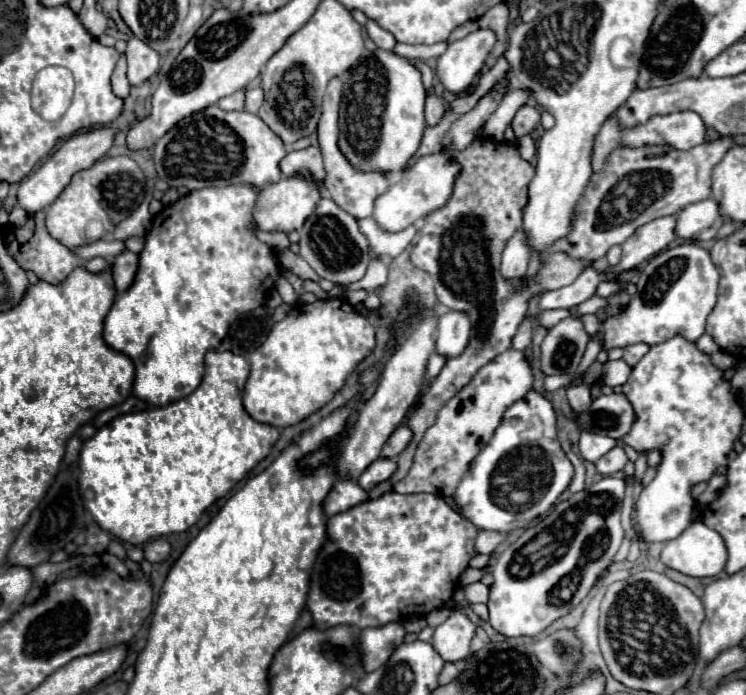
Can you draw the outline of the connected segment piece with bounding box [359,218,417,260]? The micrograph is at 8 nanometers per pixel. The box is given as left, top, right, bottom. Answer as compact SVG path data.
M373 218L359 220L359 230L367 236L371 254L377 258L387 258L387 260L399 256L409 246L411 238L417 232L415 226L409 226L397 234L389 234L387 230L381 230L381 226L377 226L377 222L373 222Z

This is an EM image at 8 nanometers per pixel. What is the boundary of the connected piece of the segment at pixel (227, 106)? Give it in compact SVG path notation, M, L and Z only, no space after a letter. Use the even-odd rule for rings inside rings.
M235 92L231 96L225 96L217 102L223 110L243 110L243 92Z

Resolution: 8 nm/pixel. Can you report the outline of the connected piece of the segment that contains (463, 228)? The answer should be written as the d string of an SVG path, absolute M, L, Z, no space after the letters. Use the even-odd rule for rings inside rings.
M475 138L465 150L453 152L453 158L463 166L459 178L455 180L453 194L449 202L425 216L421 238L411 252L411 260L417 268L427 270L435 282L435 294L441 304L451 310L463 310L469 314L473 322L473 332L469 346L457 358L449 358L439 372L439 376L429 384L415 408L407 418L407 426L413 430L411 444L397 458L397 472L391 480L379 484L369 498L381 496L389 490L397 480L405 478L409 466L413 464L413 454L417 444L421 442L425 430L433 426L437 420L437 410L453 398L463 386L471 382L471 378L481 370L481 366L489 364L497 354L503 354L511 348L511 338L527 314L527 302L533 294L545 290L557 290L571 284L587 266L585 262L573 262L573 258L565 258L565 254L547 256L545 264L541 264L535 284L527 284L521 292L521 282L509 282L499 274L501 254L505 250L505 242L513 238L513 234L521 228L521 210L527 202L527 186L535 174L533 166L525 162L513 144L495 142L491 138Z

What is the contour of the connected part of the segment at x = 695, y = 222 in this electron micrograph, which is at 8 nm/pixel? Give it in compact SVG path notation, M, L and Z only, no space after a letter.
M713 198L687 206L677 214L677 236L693 242L711 240L723 226L725 216Z

